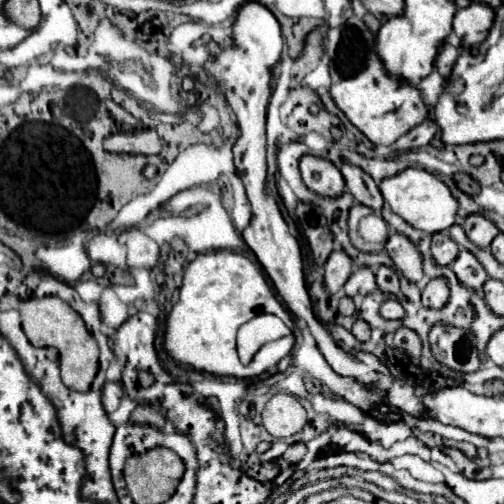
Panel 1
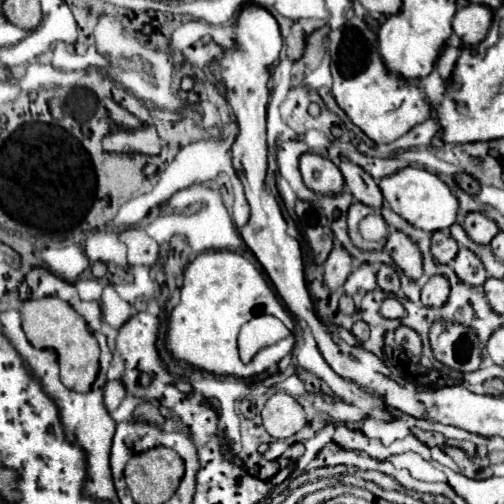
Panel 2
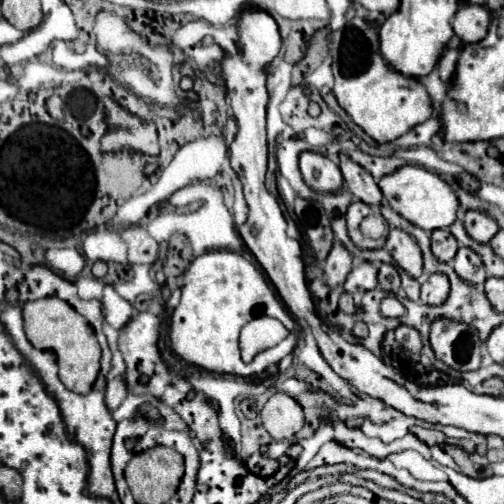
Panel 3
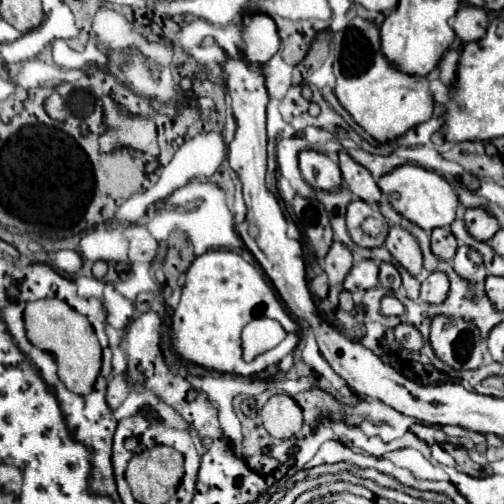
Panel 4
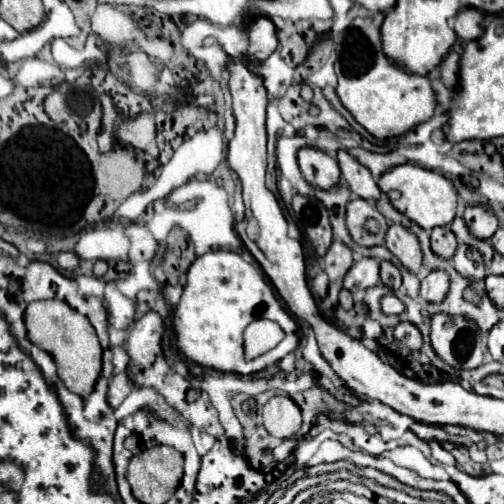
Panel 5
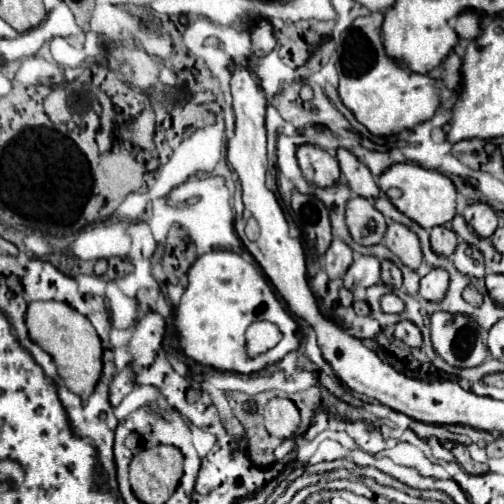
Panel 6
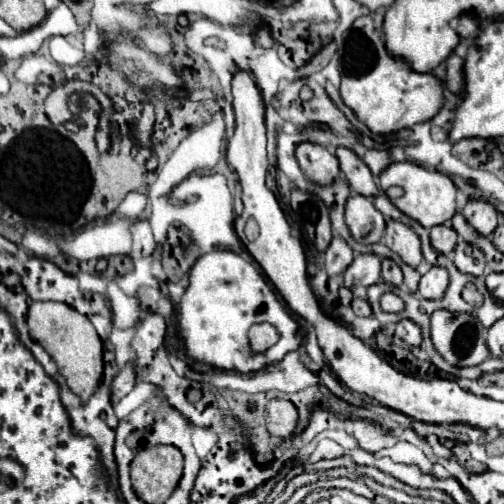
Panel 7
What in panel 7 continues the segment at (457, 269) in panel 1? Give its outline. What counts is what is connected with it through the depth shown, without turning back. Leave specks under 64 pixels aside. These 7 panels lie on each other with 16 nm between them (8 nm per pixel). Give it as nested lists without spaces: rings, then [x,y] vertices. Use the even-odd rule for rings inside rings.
[[[458,242],[454,252],[454,266],[464,274],[480,278],[484,274],[484,254],[470,244]]]

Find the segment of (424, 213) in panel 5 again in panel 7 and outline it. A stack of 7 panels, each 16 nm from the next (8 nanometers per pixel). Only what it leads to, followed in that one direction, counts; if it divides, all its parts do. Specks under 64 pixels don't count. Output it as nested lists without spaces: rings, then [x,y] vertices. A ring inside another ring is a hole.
[[[396,162],[380,174],[380,190],[386,192],[390,186],[400,186],[404,190],[404,196],[394,200],[396,208],[408,218],[420,222],[426,230],[450,222],[456,214],[456,186],[446,174],[440,174],[436,170],[424,170],[414,162]]]

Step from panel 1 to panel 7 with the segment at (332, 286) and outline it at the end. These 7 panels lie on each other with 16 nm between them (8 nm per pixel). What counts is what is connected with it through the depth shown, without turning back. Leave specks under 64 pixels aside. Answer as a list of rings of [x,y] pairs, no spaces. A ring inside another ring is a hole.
[[[334,236],[332,238],[332,244],[324,252],[324,258],[322,260],[324,260],[324,270],[328,272],[328,276],[344,274],[344,270],[354,260],[352,248],[348,248],[348,244],[344,244],[344,240],[340,240],[340,236]]]

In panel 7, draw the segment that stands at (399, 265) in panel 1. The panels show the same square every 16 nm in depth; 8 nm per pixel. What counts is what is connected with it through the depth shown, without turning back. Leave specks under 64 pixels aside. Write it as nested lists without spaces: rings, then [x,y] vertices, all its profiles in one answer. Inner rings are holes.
[[[388,220],[388,226],[386,226],[382,242],[392,252],[396,252],[402,258],[402,262],[406,262],[408,266],[418,268],[418,264],[422,262],[420,240],[406,224],[400,224],[396,220]]]

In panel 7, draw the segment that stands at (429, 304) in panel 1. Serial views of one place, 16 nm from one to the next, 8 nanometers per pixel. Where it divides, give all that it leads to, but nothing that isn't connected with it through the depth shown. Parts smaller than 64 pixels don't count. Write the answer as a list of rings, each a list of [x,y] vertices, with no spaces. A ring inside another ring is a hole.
[[[430,268],[430,272],[426,272],[420,280],[420,288],[418,294],[426,300],[440,300],[444,296],[448,288],[448,272],[444,268]]]

